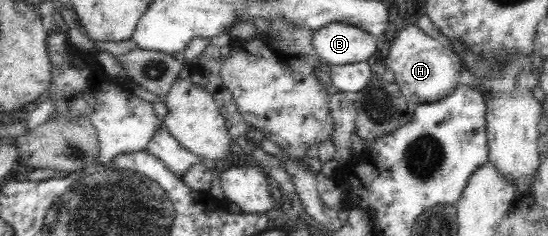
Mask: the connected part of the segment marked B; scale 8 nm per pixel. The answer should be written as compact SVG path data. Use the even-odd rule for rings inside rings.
M331 23L315 32L313 48L325 65L343 66L367 61L377 51L377 39L345 23Z

